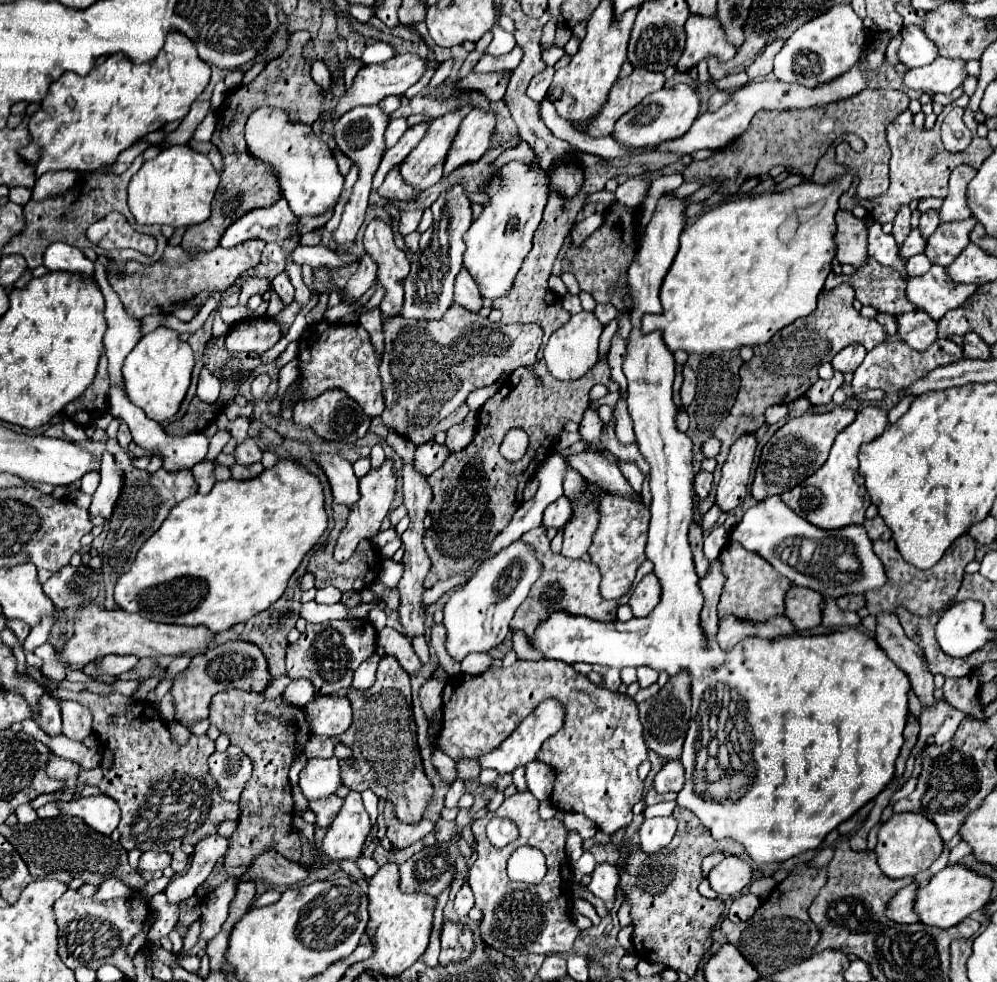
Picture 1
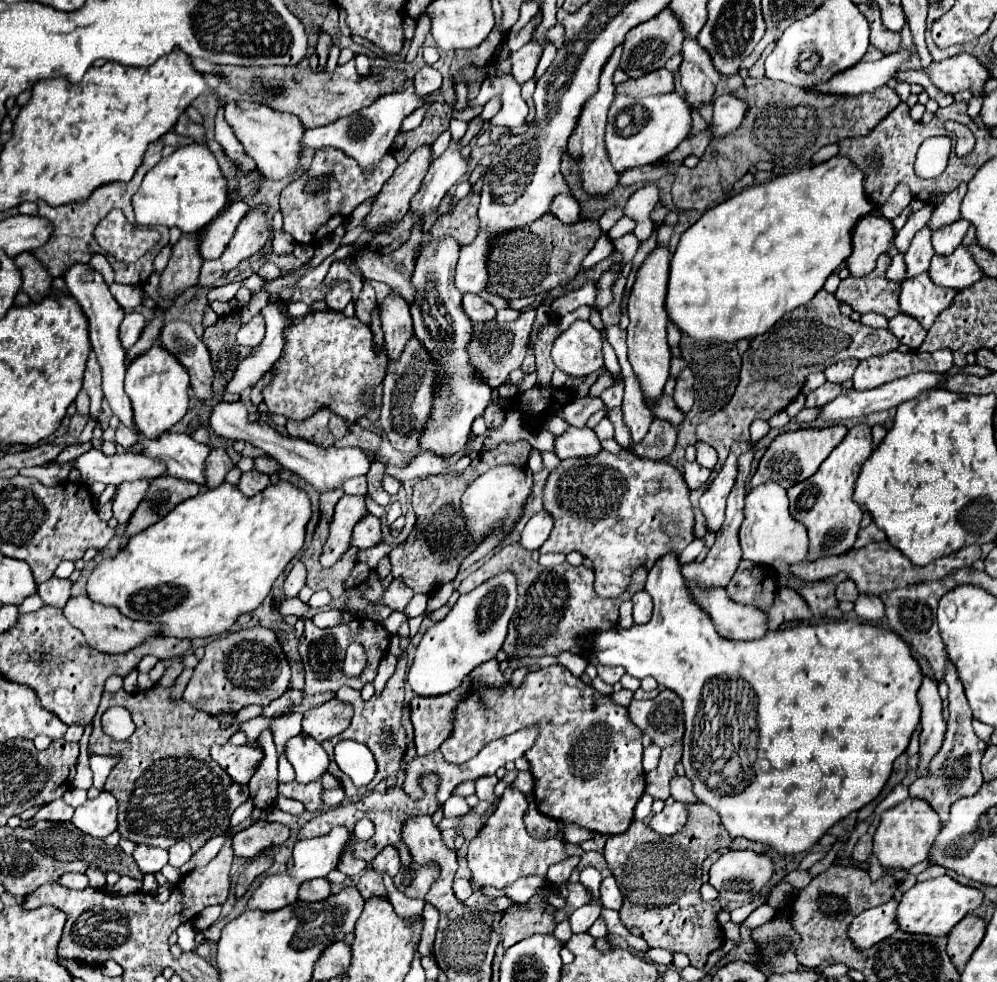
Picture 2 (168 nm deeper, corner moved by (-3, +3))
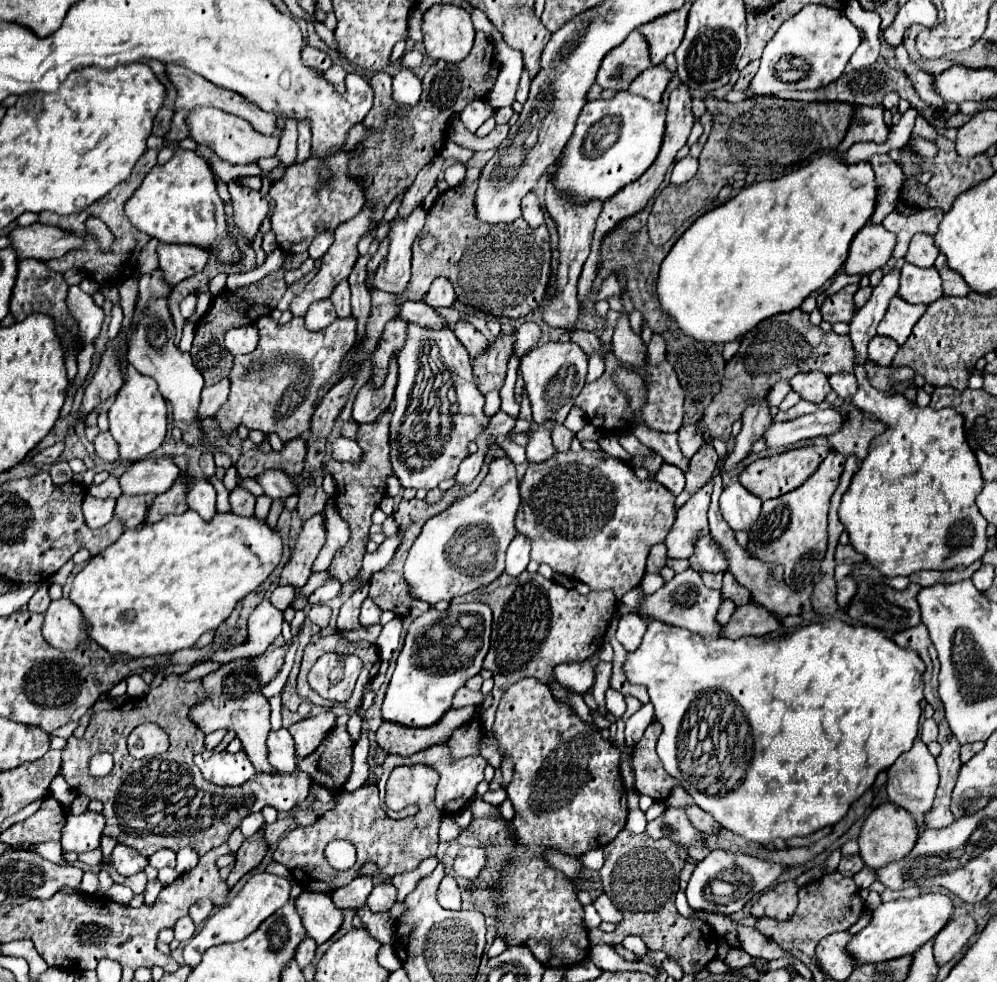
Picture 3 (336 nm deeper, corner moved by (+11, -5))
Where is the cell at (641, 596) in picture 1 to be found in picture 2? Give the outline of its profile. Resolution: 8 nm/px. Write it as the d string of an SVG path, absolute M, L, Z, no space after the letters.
M638 590L632 596L632 604L634 604L634 622L636 624L646 624L652 616L652 600L650 594L646 590Z

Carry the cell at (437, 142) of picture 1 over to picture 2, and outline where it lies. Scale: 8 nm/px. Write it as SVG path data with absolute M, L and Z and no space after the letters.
M426 144L426 148L418 148L418 152L414 152L406 164L400 164L394 170L390 180L378 192L372 212L366 216L368 228L378 228L388 220L402 220L410 208L412 196L422 186L422 180L430 168L430 158L432 148Z

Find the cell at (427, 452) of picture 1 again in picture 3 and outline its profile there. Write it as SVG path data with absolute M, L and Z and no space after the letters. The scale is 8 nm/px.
M526 322L516 330L516 354L522 356L540 340L540 328L534 322Z

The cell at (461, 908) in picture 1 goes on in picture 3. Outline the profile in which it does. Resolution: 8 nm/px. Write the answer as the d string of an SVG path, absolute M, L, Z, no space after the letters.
M446 876L440 882L440 890L438 890L438 902L442 908L448 910L460 910L460 888L456 884L456 880L452 876Z

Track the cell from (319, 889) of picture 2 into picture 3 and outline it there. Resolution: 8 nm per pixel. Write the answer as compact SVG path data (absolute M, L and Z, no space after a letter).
M302 892L296 898L296 910L306 928L306 936L314 938L316 944L330 940L342 926L344 914L332 904L328 894Z

